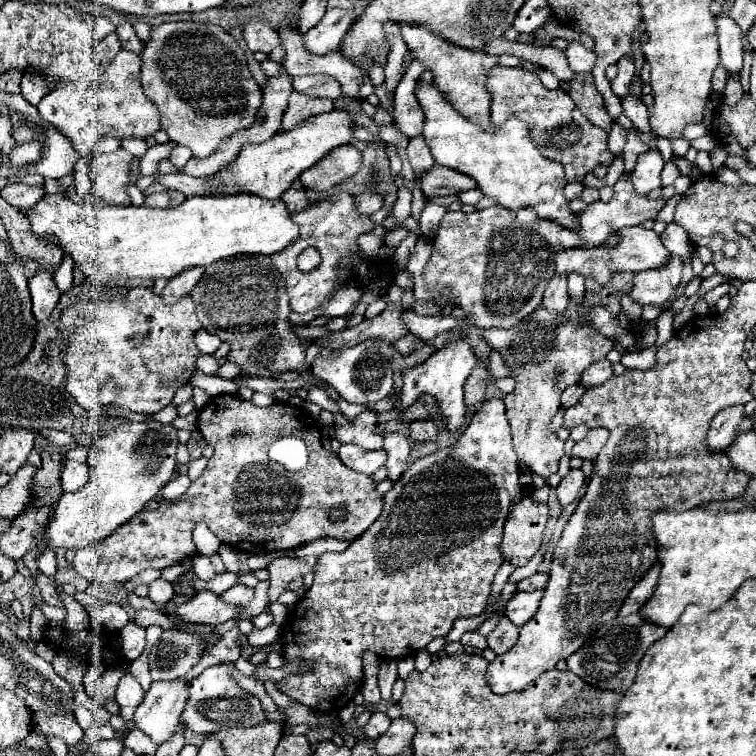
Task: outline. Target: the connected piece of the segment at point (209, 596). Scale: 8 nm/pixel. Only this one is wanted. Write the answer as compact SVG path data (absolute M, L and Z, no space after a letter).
M200 590L192 600L176 608L176 616L180 622L196 622L196 624L224 624L228 620L234 620L236 614L240 614L238 604L226 604L222 602L222 594L216 594L212 590Z

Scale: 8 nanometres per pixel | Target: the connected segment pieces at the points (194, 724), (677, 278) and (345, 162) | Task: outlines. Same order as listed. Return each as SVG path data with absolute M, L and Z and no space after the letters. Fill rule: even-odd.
M220 662L206 668L200 676L188 682L190 698L182 712L182 720L194 734L210 734L218 732L220 728L232 728L232 726L250 728L268 720L260 706L260 700L238 686L238 682L230 674L232 670L234 662Z
M670 256L670 260L652 270L642 270L634 274L634 286L630 296L646 306L646 304L656 304L656 306L666 306L668 300L674 296L676 288L682 282L682 262L678 256Z
M344 144L330 150L328 156L320 160L320 164L314 164L312 168L304 170L300 174L300 182L306 188L318 192L330 190L332 186L352 178L360 170L360 162L362 162L362 154L352 144Z

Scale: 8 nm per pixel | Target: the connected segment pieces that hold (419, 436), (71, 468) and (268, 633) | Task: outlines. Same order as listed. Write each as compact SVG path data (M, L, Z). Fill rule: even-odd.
M432 420L410 424L410 440L412 442L436 442L438 440L438 424Z
M64 460L62 470L62 488L66 492L76 492L88 482L88 466L76 460Z
M270 624L270 626L262 628L262 630L254 630L254 632L248 636L248 642L250 642L252 646L258 646L258 648L270 646L272 642L278 642L278 640L280 640L280 632L282 632L282 626Z

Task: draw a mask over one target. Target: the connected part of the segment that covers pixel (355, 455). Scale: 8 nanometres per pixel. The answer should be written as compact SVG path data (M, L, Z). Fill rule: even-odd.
M344 444L338 450L338 458L352 470L362 472L362 474L374 474L376 470L380 470L386 464L386 456L384 450L362 450L356 448L352 444Z

